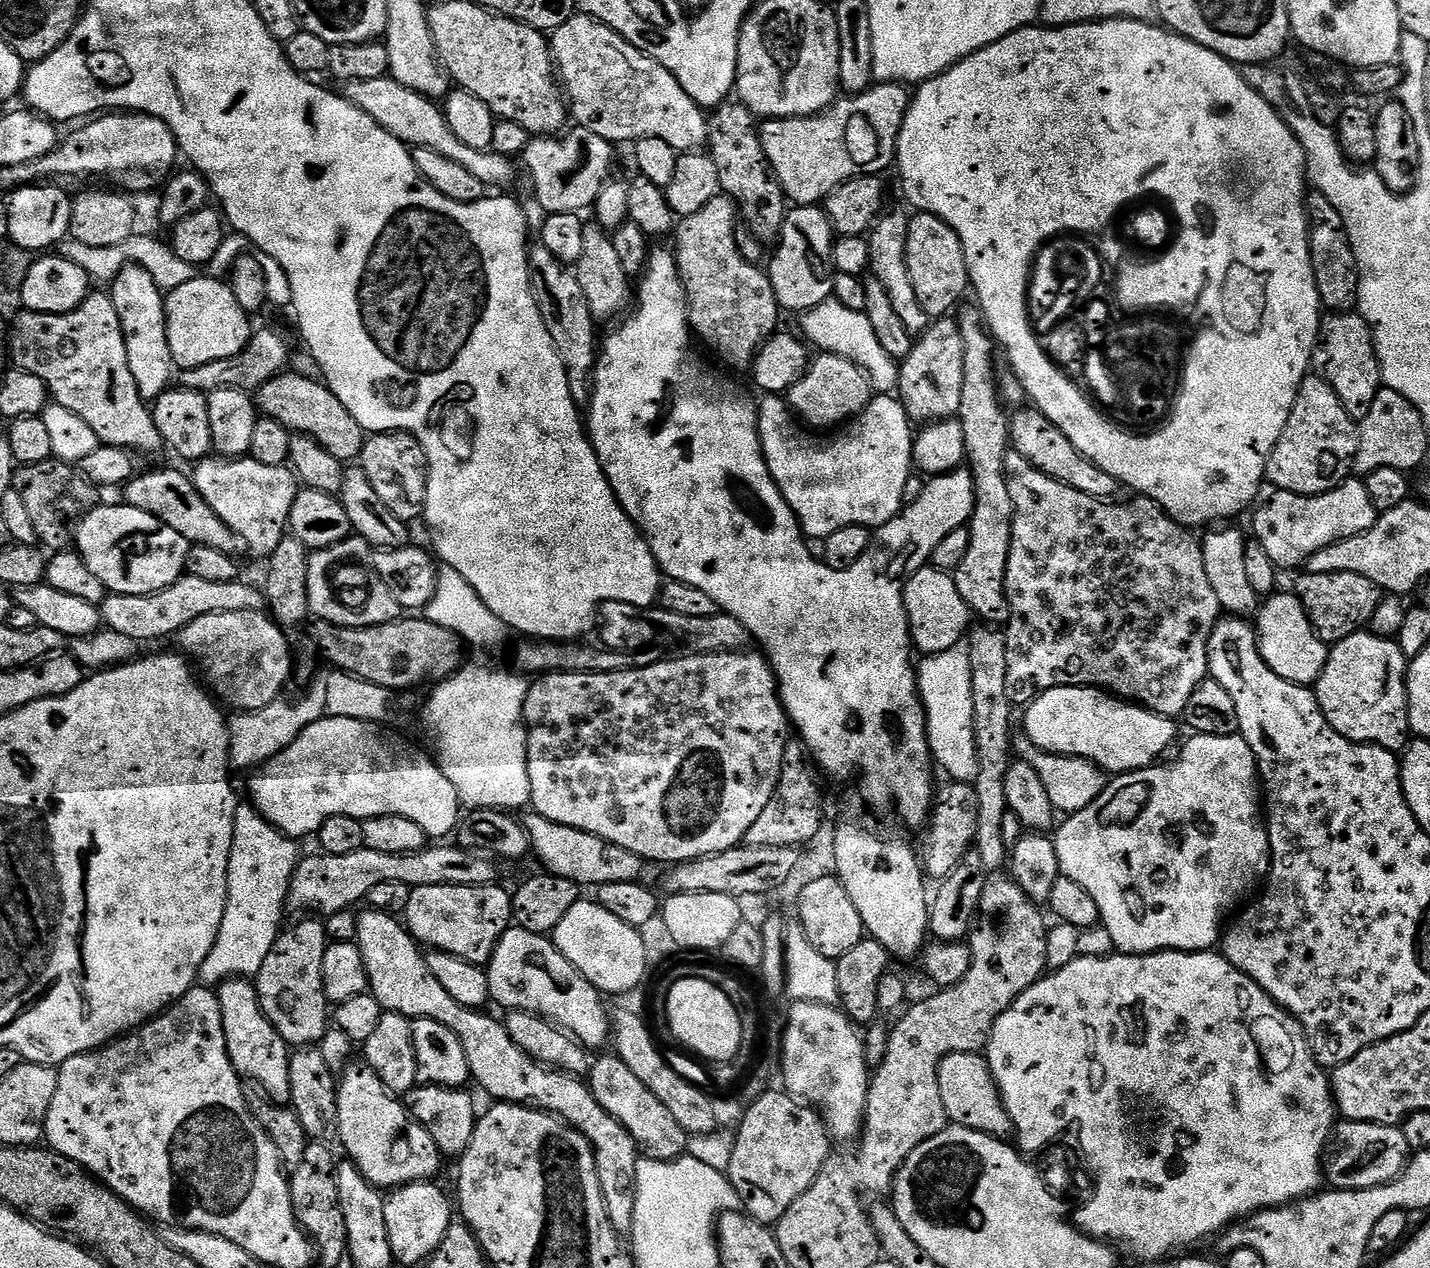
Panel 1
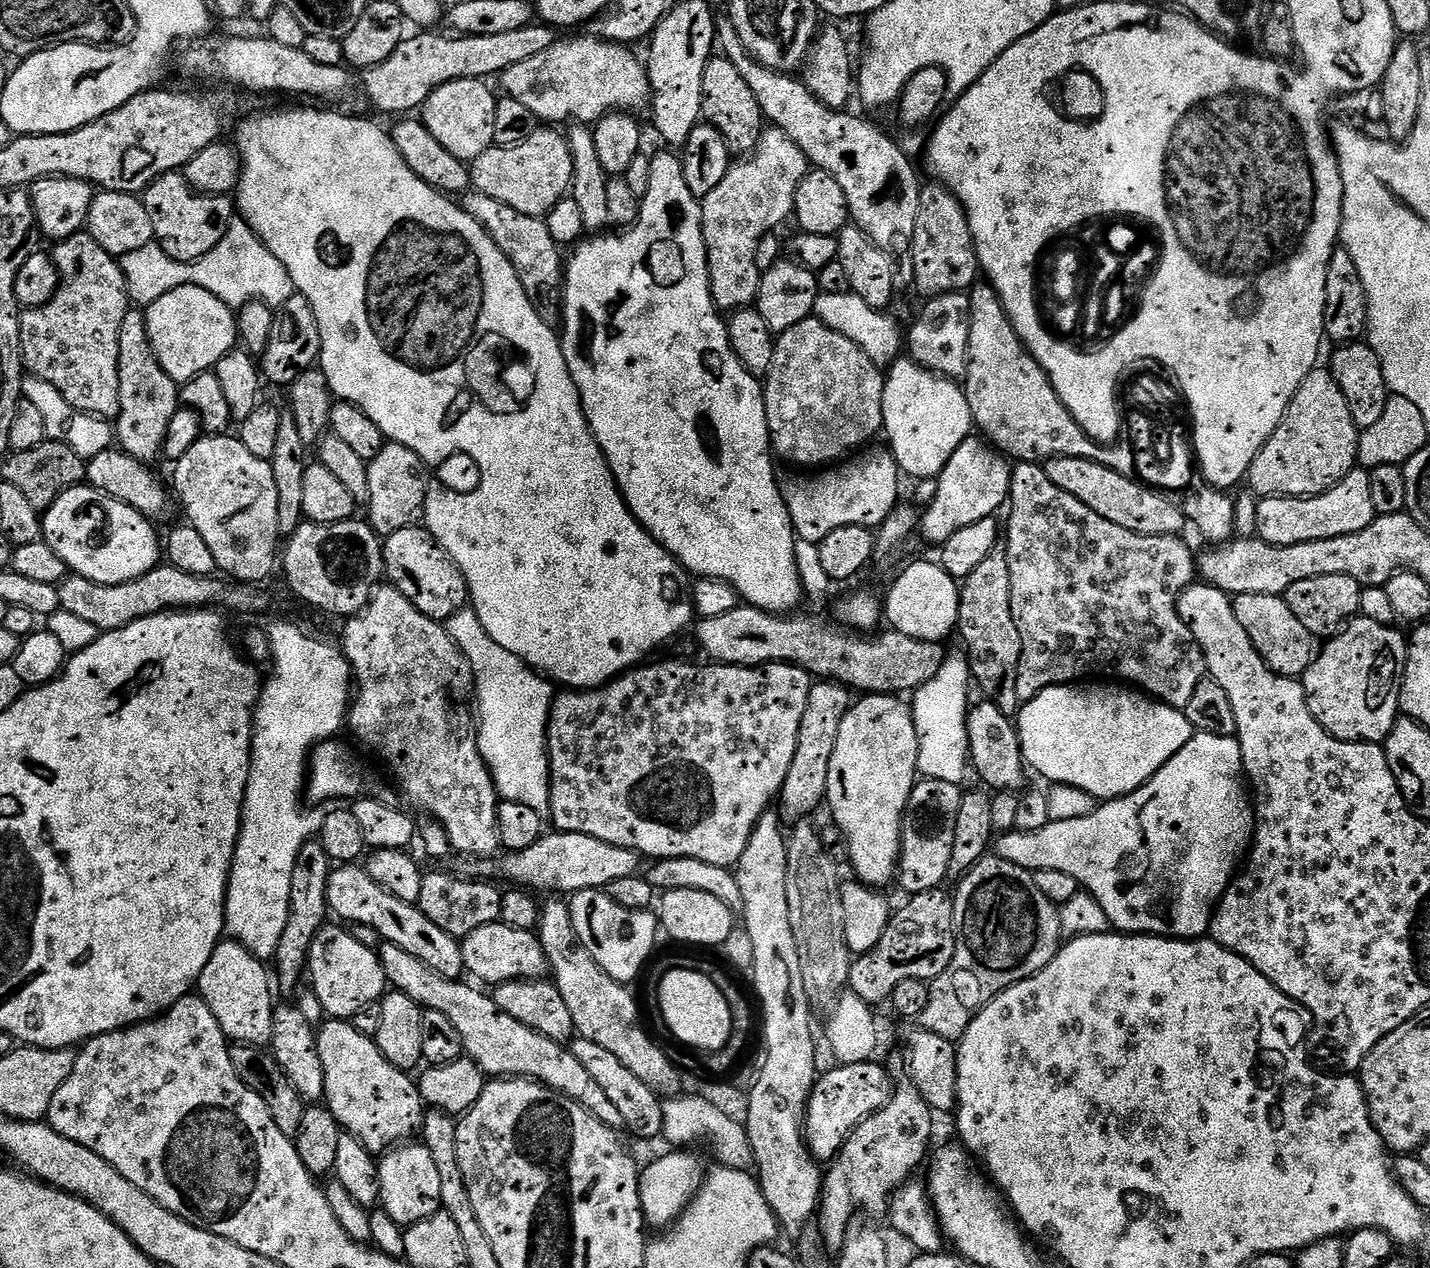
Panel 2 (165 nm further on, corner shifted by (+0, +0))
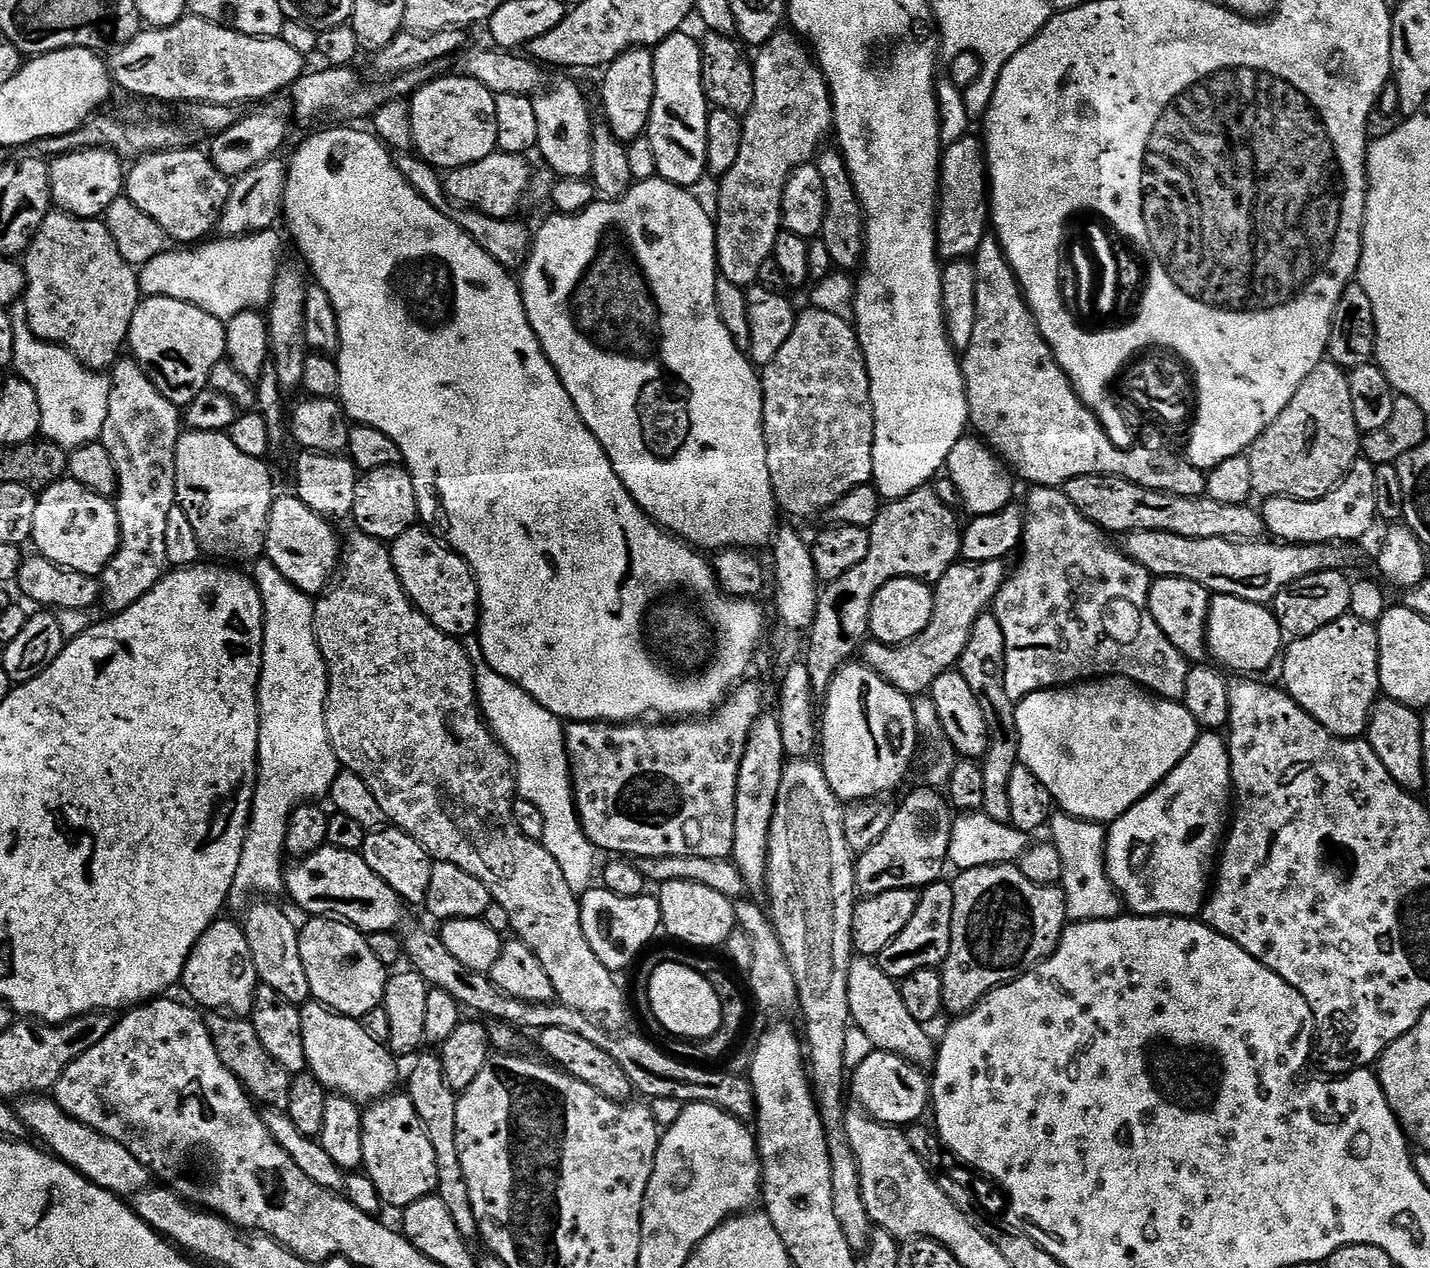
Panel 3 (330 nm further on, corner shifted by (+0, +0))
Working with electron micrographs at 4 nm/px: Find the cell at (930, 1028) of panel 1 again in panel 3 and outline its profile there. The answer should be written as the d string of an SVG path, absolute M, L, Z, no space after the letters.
M1016 864L971 868L951 881L954 926L950 954L939 969L944 1012L953 1017L977 1008L996 988L1009 984L1048 959L1060 944L1070 917L1064 889L1047 888L1022 878Z

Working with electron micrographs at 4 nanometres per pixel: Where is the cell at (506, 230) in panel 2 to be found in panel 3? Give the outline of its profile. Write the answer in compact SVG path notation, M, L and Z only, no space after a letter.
M398 152L395 153L394 159L402 178L406 178L406 182L410 182L410 186L414 186L414 190L418 190L418 194L422 198L426 198L426 202L430 206L434 206L436 212L441 212L442 215L450 217L462 230L466 230L466 234L470 234L470 238L474 238L474 242L478 242L478 246L485 248L503 268L509 270L523 269L525 262L528 260L528 251L532 249L533 233L530 228L528 232L527 226L519 224L519 219L516 218L503 220L475 210L469 210L463 206L457 207L448 197L448 191L444 189L441 173L432 165L427 164L425 160L421 160L419 155L412 152Z

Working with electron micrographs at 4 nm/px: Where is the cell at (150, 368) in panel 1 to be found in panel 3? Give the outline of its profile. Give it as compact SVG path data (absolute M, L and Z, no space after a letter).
M117 359L110 369L110 379L110 406L99 443L110 454L116 471L114 503L120 519L120 545L102 573L102 604L109 608L109 613L115 614L134 606L170 568L166 558L166 521L170 519L170 510L177 507L176 447L182 435L182 412L160 393L137 360Z

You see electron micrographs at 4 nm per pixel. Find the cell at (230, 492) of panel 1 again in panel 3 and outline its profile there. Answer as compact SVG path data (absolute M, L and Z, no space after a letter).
M188 430L181 435L176 447L176 503L184 511L186 518L190 518L190 526L194 526L194 534L198 534L201 553L208 555L209 552L212 555L209 557L215 558L217 561L235 562L237 565L244 564L247 560L255 562L265 555L264 543L268 537L268 519L272 513L274 499L272 472L266 465L267 463L264 460L250 458L250 454L242 454L242 450L238 450L238 446L234 446L234 442L227 432L194 432Z

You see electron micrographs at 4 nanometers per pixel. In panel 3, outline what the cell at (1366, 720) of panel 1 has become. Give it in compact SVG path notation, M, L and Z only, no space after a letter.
M1351 614L1322 626L1309 636L1293 639L1282 653L1284 681L1282 687L1298 702L1306 714L1310 714L1328 732L1345 738L1360 738L1368 731L1368 720L1372 717L1372 707L1381 695L1380 690L1380 639L1375 624L1362 622Z

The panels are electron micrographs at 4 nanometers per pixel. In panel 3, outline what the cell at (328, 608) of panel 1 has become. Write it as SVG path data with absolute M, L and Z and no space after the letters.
M295 494L277 495L273 499L268 537L264 543L266 558L278 566L282 578L294 582L298 590L313 598L319 597L329 587L342 564L342 536L332 528L335 527L310 510L310 506L306 506L306 502L302 502Z

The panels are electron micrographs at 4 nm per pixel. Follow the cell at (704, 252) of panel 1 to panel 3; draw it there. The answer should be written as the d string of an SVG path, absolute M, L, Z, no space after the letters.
M781 30L772 35L770 39L755 49L756 56L752 60L752 73L754 74L754 106L750 106L747 116L743 117L744 129L742 130L742 147L738 153L738 158L734 162L734 166L730 166L730 170L722 177L719 177L720 193L716 196L716 212L714 208L714 223L716 226L716 266L718 269L719 279L726 282L734 282L734 286L745 290L752 287L761 279L760 271L772 259L772 251L774 250L774 242L778 238L778 234L782 230L780 223L780 210L782 202L782 190L788 181L788 175L798 166L809 163L821 151L824 139L829 139L830 133L833 131L832 123L832 95L828 89L828 83L824 77L824 72L816 63L813 53L806 47L805 41L797 36L795 31Z

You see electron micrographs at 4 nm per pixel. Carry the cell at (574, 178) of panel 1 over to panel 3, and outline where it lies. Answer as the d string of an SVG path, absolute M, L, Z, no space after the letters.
M491 152L489 156L482 158L482 162L451 169L443 177L444 189L457 205L507 220L517 215L516 207L519 206L520 199L527 197L530 192L534 168L526 161L524 156L515 156L509 152Z

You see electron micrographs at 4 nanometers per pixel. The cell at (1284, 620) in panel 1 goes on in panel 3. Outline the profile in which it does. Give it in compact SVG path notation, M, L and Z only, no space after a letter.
M1213 595L1209 599L1206 650L1221 669L1240 672L1236 674L1260 674L1256 672L1266 671L1275 660L1277 663L1281 659L1285 647L1286 634L1271 607L1233 596Z

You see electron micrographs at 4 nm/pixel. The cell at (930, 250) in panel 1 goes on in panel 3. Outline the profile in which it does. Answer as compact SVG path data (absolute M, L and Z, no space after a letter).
M960 136L940 153L940 198L936 206L936 255L941 261L966 260L976 255L990 228L990 185L983 143L972 136Z

